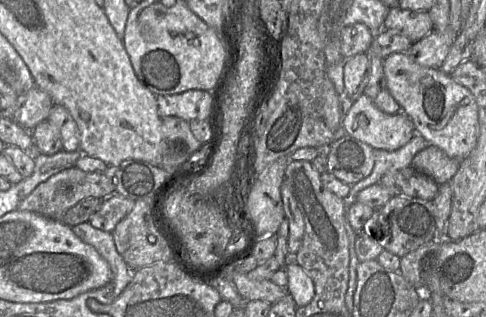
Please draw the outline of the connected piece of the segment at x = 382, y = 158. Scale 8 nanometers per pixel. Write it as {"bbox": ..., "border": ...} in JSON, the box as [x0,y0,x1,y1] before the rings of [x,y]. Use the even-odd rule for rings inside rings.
{"bbox":[344,132,428,213],"border":[[[416,132],[412,139],[398,150],[387,151],[375,149],[375,163],[371,174],[356,184],[350,185],[350,193],[344,198],[344,202],[346,203],[346,213],[349,205],[356,201],[356,196],[360,191],[378,183],[381,177],[388,172],[410,167],[414,156],[428,144],[426,139],[420,133]]]}

